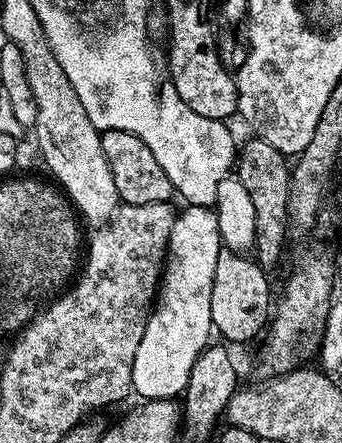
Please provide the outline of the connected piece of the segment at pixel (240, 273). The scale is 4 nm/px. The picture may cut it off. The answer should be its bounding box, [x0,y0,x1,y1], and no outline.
[211,251,273,344]

